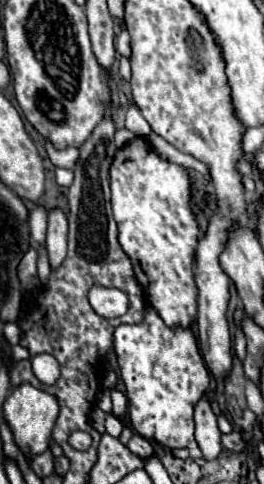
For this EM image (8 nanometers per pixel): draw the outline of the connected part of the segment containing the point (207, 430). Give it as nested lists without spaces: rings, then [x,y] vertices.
[[[206,393],[198,401],[198,405],[194,407],[194,423],[196,423],[194,439],[196,439],[204,459],[216,459],[220,455],[220,451],[222,451],[220,429],[216,425],[216,415],[210,409],[208,397],[210,397],[210,393]]]

